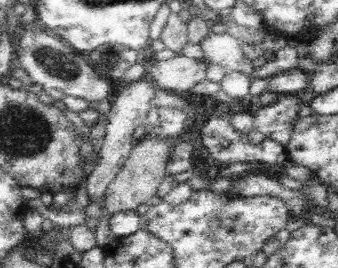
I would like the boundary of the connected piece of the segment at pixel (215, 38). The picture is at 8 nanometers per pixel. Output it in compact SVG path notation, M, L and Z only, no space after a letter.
M209 30L209 34L199 40L199 46L203 48L203 54L209 64L221 64L227 72L243 72L251 76L255 70L253 60L247 58L243 52L243 44L227 32L215 34Z

